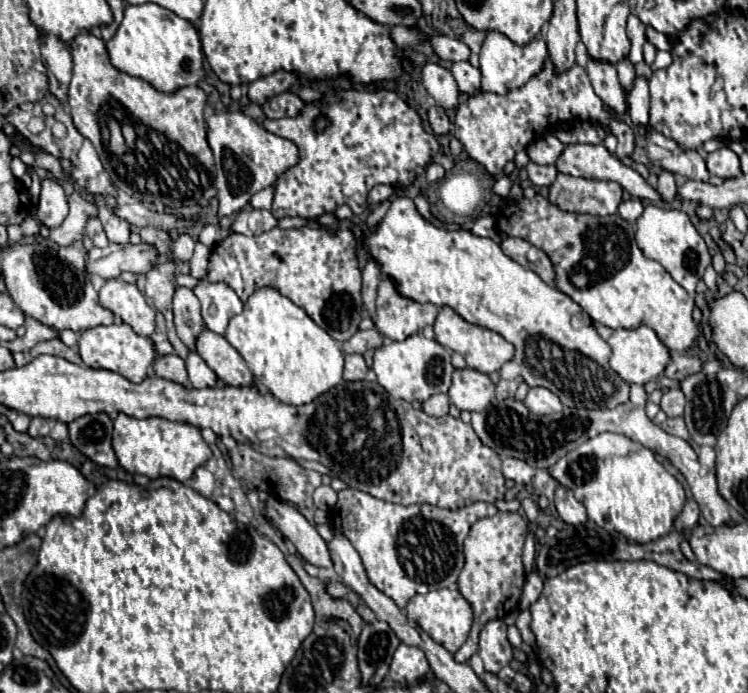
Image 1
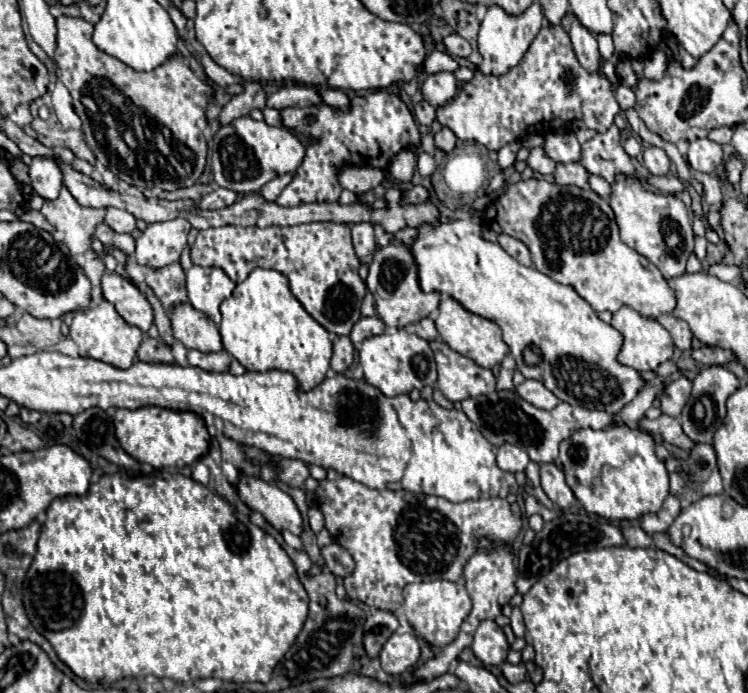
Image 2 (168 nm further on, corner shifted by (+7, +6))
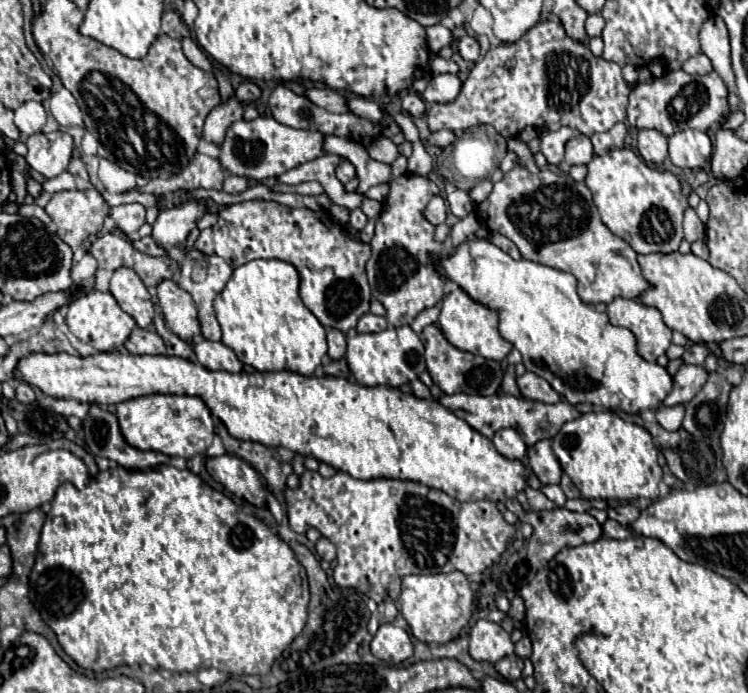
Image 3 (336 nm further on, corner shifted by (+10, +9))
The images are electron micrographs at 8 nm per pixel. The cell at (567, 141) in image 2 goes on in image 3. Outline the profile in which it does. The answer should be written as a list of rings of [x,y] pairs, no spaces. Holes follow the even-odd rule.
[[[579,135],[567,143],[565,161],[569,165],[587,165],[591,159],[593,159],[593,145],[589,137]]]

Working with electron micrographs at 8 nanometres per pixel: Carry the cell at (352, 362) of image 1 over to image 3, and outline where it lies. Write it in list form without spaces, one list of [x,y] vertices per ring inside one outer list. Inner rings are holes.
[[[327,329],[327,345],[329,345],[329,359],[341,359],[347,349],[347,339],[339,329]]]

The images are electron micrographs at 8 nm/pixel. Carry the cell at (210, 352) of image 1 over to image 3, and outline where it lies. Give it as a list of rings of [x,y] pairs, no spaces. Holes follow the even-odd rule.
[[[169,279],[157,285],[157,297],[163,309],[167,327],[181,339],[191,341],[191,337],[199,333],[201,327],[197,321],[197,307],[193,299],[189,297],[189,293]]]

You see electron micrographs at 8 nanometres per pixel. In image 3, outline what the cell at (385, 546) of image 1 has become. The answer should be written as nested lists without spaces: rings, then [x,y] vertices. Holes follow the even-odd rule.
[[[305,469],[305,473],[299,477],[299,487],[297,489],[291,489],[291,487],[285,487],[285,501],[287,501],[287,517],[289,517],[289,527],[295,531],[295,533],[303,533],[307,531],[309,527],[315,527],[321,531],[321,535],[325,539],[329,539],[335,547],[337,547],[337,561],[339,565],[335,567],[335,573],[333,573],[333,579],[337,585],[343,585],[343,587],[353,587],[357,591],[361,591],[363,595],[367,595],[369,599],[373,599],[375,603],[383,603],[387,597],[391,597],[393,601],[397,601],[399,597],[399,589],[401,589],[401,579],[405,575],[429,575],[429,573],[451,573],[451,571],[461,571],[465,573],[469,579],[477,579],[483,575],[485,569],[489,569],[499,557],[501,553],[505,551],[509,539],[515,535],[515,525],[507,523],[501,515],[501,511],[497,509],[497,505],[493,501],[469,501],[469,503],[459,503],[457,499],[449,497],[447,493],[443,491],[437,491],[437,489],[431,489],[431,487],[425,487],[421,483],[415,483],[415,481],[399,481],[399,479],[369,479],[369,481],[359,481],[359,479],[353,479],[349,477],[347,473],[343,471],[337,471],[333,477],[325,479],[321,477],[317,471],[309,471]]]

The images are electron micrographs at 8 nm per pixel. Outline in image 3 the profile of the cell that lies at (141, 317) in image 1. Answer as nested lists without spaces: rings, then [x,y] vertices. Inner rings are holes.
[[[117,269],[111,279],[109,291],[117,299],[119,307],[129,313],[139,327],[149,327],[155,315],[155,305],[151,301],[151,295],[139,275],[133,269]]]

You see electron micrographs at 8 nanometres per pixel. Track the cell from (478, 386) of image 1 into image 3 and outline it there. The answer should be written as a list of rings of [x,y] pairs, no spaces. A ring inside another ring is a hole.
[[[433,323],[421,331],[421,341],[425,345],[425,363],[427,371],[433,379],[433,383],[447,395],[453,393],[467,393],[467,395],[493,395],[499,391],[501,381],[503,381],[503,367],[497,361],[461,351],[453,347],[445,335],[441,333],[439,325]]]

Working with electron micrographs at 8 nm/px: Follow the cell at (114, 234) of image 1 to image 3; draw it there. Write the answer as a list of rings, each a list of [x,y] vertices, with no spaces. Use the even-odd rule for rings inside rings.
[[[129,203],[129,205],[119,205],[111,209],[111,217],[115,219],[117,227],[125,235],[133,235],[139,231],[139,227],[145,223],[145,207],[141,203]]]

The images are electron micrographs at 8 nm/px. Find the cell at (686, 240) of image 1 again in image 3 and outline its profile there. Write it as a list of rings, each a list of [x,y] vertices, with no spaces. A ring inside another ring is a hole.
[[[623,147],[603,157],[595,155],[587,165],[585,185],[607,229],[627,241],[637,253],[673,253],[679,249],[683,239],[683,213],[689,205],[677,175],[649,167],[631,147]]]

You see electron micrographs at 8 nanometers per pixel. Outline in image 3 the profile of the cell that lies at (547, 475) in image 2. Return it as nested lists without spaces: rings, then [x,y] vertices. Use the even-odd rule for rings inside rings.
[[[549,439],[537,441],[537,445],[531,445],[527,449],[527,457],[529,457],[529,467],[533,469],[533,473],[543,485],[559,485],[561,465],[551,451]]]

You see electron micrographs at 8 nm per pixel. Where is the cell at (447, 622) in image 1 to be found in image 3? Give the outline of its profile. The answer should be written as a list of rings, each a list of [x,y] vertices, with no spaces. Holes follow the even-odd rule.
[[[461,571],[437,575],[407,575],[403,577],[403,591],[397,599],[399,611],[409,623],[411,633],[423,643],[449,643],[463,627],[467,627],[475,611],[475,591]]]

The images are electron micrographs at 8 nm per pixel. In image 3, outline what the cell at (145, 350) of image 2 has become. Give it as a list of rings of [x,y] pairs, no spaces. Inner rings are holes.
[[[141,327],[133,329],[124,346],[129,353],[137,353],[137,355],[163,355],[165,353],[163,339],[155,331]]]

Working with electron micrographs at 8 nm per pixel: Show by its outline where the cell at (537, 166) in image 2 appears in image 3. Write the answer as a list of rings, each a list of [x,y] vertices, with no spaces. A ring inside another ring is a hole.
[[[561,127],[559,131],[545,131],[541,133],[541,153],[547,157],[549,163],[559,165],[563,161],[565,143],[573,137],[577,137],[579,131],[571,127]]]

